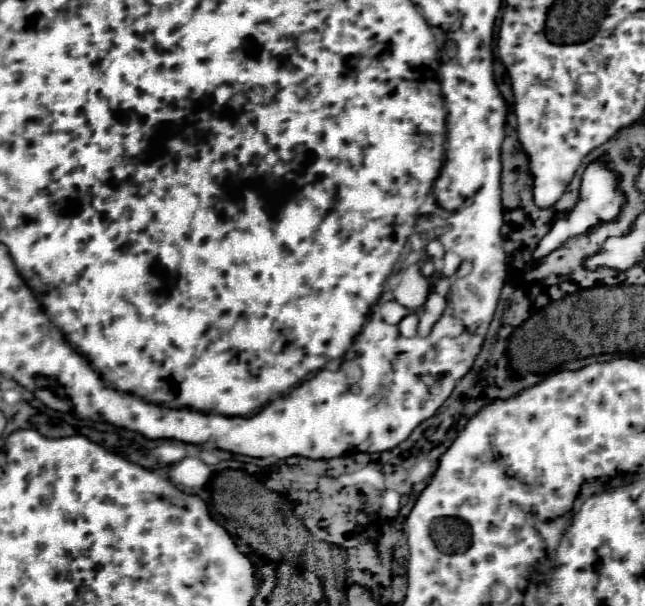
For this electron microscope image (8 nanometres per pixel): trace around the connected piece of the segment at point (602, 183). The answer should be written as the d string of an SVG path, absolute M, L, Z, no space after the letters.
M603 155L595 161L591 161L583 173L581 179L581 187L579 187L579 199L575 203L575 207L571 211L567 211L561 219L557 219L553 223L553 227L547 231L547 235L537 243L535 251L533 251L533 267L539 265L541 259L545 259L547 255L551 255L553 251L557 251L559 247L563 247L563 243L567 243L573 237L585 235L589 231L593 231L599 223L613 223L619 221L623 207L627 203L625 193L619 189L621 183L621 175L609 167L609 157Z

